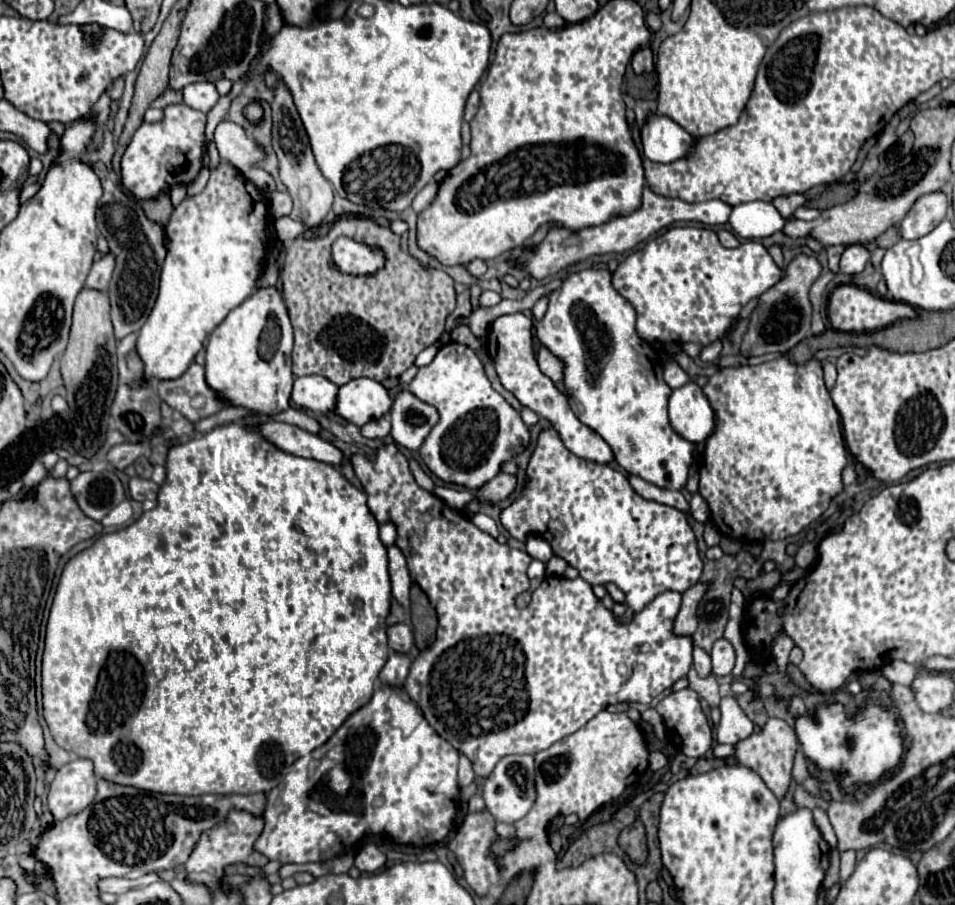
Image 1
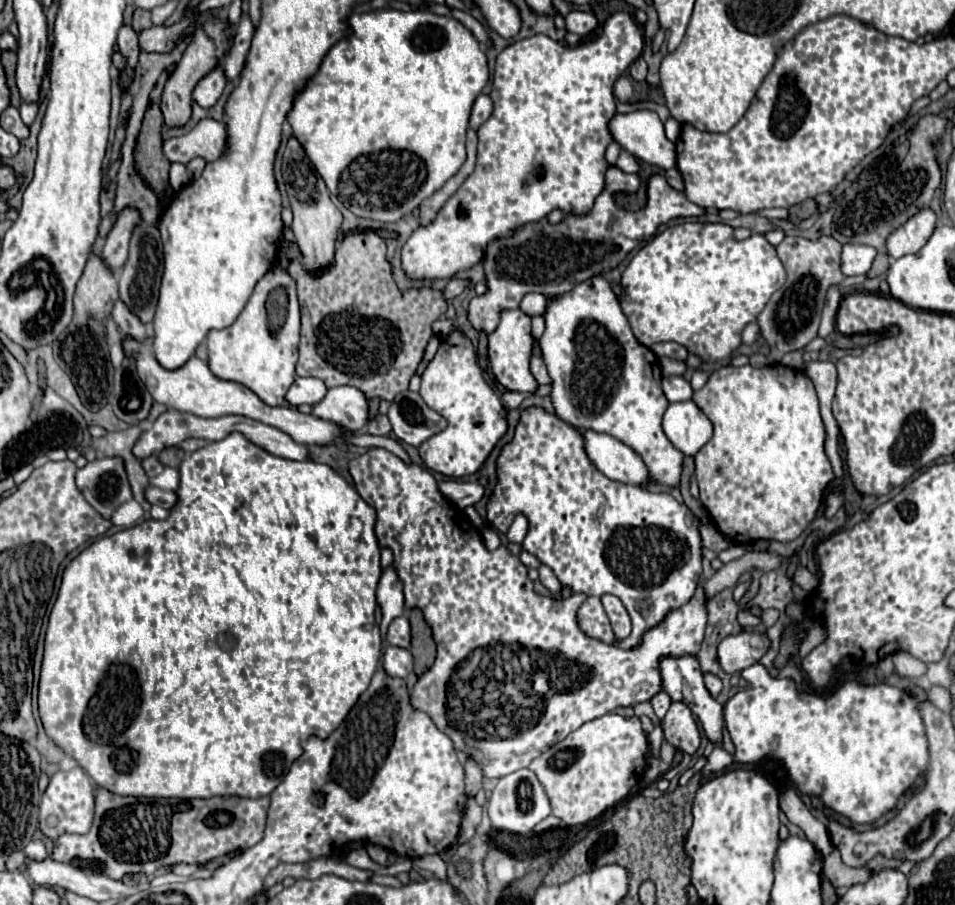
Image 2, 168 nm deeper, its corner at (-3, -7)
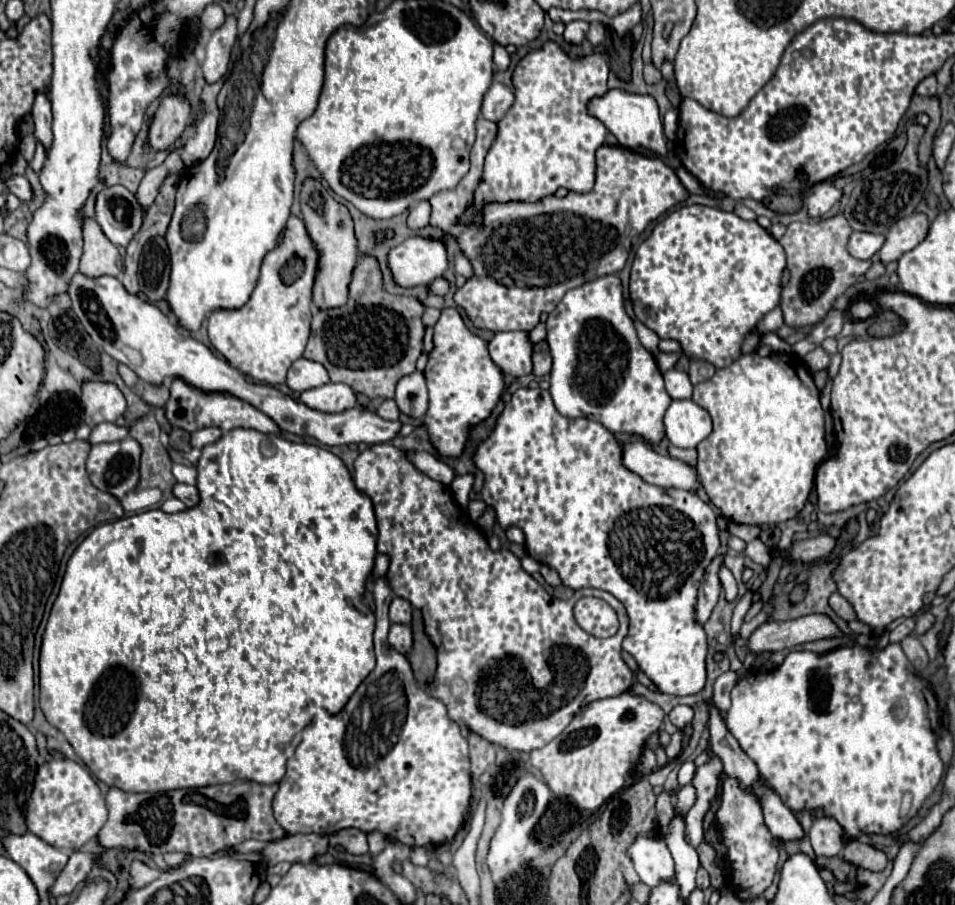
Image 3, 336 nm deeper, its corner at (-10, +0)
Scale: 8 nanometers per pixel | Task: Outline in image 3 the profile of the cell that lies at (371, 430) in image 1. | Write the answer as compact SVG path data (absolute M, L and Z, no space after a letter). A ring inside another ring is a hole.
M385 399L379 407L377 407L377 415L387 419L387 421L397 421L399 419L399 409L397 403L393 399Z

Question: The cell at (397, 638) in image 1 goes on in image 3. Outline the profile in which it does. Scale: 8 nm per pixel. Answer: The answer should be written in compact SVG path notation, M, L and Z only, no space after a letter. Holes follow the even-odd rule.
M395 597L391 601L391 609L389 609L389 619L391 623L399 623L399 625L411 625L411 617L413 617L413 607L409 601Z

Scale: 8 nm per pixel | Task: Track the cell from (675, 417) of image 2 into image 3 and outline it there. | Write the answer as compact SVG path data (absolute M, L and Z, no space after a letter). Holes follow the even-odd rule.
M693 399L671 401L665 413L665 433L675 447L697 447L711 433L711 415Z

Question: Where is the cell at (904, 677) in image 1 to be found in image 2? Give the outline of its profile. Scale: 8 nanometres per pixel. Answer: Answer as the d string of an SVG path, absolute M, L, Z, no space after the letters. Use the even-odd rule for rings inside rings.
M898 652L898 654L892 654L892 660L894 660L894 666L896 666L896 672L900 676L906 676L906 678L918 678L926 672L926 664L924 662L918 662L914 656L906 654L906 652Z

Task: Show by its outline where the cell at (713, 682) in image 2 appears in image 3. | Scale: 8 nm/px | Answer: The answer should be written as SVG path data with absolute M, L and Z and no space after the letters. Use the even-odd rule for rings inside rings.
M727 671L727 673L723 673L721 677L717 677L717 681L715 681L715 685L713 685L713 701L715 701L715 705L717 705L717 709L725 715L727 713L727 709L729 709L729 693L731 693L731 689L735 687L735 683L737 683L737 675L733 673L733 671Z

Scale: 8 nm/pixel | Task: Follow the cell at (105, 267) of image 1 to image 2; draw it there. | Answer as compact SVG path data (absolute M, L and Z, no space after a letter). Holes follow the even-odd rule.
M136 208L120 210L110 234L106 236L102 258L110 270L120 268L128 258L128 242L134 226L140 224L140 212Z

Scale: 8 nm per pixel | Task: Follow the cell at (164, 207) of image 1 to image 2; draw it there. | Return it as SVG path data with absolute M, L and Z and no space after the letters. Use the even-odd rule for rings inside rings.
M158 104L146 110L134 154L140 174L152 186L152 190L162 198L168 188L170 162L162 154L162 112Z

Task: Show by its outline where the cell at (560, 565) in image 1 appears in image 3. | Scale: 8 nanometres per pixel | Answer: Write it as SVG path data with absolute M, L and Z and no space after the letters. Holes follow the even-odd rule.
M541 565L541 575L543 575L543 579L545 579L551 587L559 587L559 585L561 585L561 577L559 577L559 573L557 573L553 567Z

